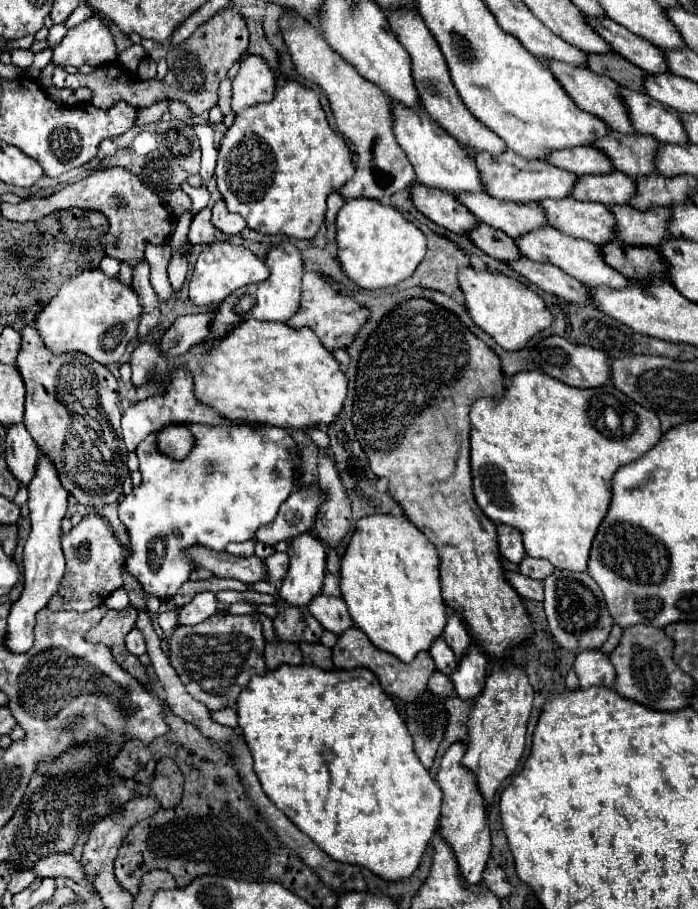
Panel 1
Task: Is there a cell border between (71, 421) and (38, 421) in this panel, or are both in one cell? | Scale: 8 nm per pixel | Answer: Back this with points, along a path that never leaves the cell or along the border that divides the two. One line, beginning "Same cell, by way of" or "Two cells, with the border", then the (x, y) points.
Same cell, by way of (52, 429)

